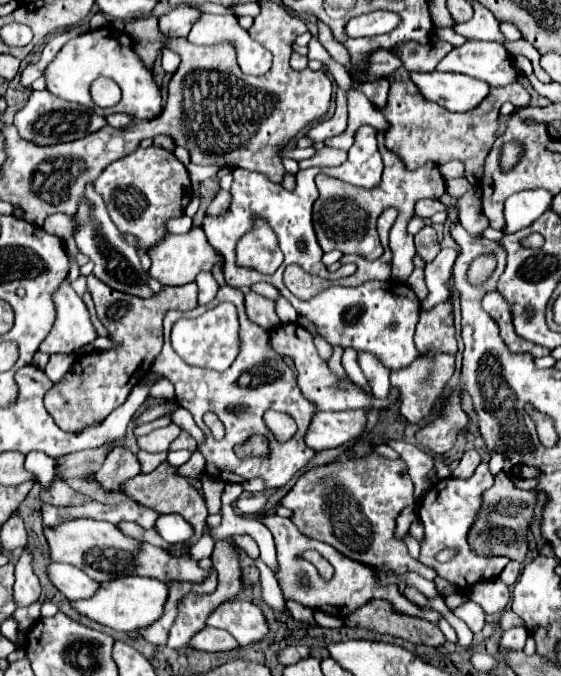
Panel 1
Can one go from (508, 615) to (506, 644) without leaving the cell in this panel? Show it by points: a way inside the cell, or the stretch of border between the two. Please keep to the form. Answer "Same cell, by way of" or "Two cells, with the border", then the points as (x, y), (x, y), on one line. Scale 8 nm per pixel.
Two cells, with the border (502, 632), (508, 631), (514, 627), (525, 627)

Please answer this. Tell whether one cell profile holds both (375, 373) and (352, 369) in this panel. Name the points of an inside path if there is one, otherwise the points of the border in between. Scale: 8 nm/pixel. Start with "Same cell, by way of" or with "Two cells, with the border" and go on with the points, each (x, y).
Two cells, with the border (359, 354), (358, 363), (368, 380), (368, 385), (372, 388), (373, 396)

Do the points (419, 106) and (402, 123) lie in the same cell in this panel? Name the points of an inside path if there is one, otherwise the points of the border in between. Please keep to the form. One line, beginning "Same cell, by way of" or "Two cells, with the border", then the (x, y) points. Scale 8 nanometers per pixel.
Same cell, by way of (411, 116)

